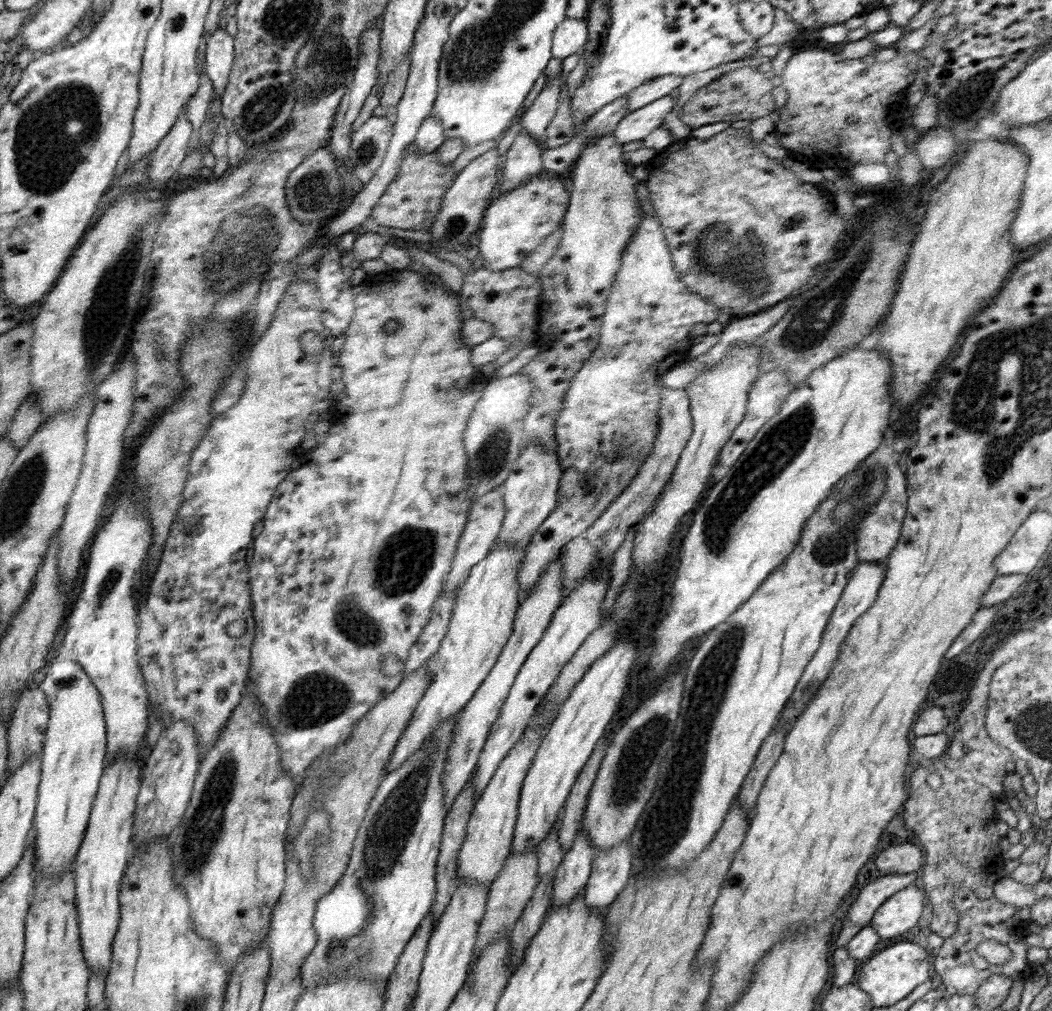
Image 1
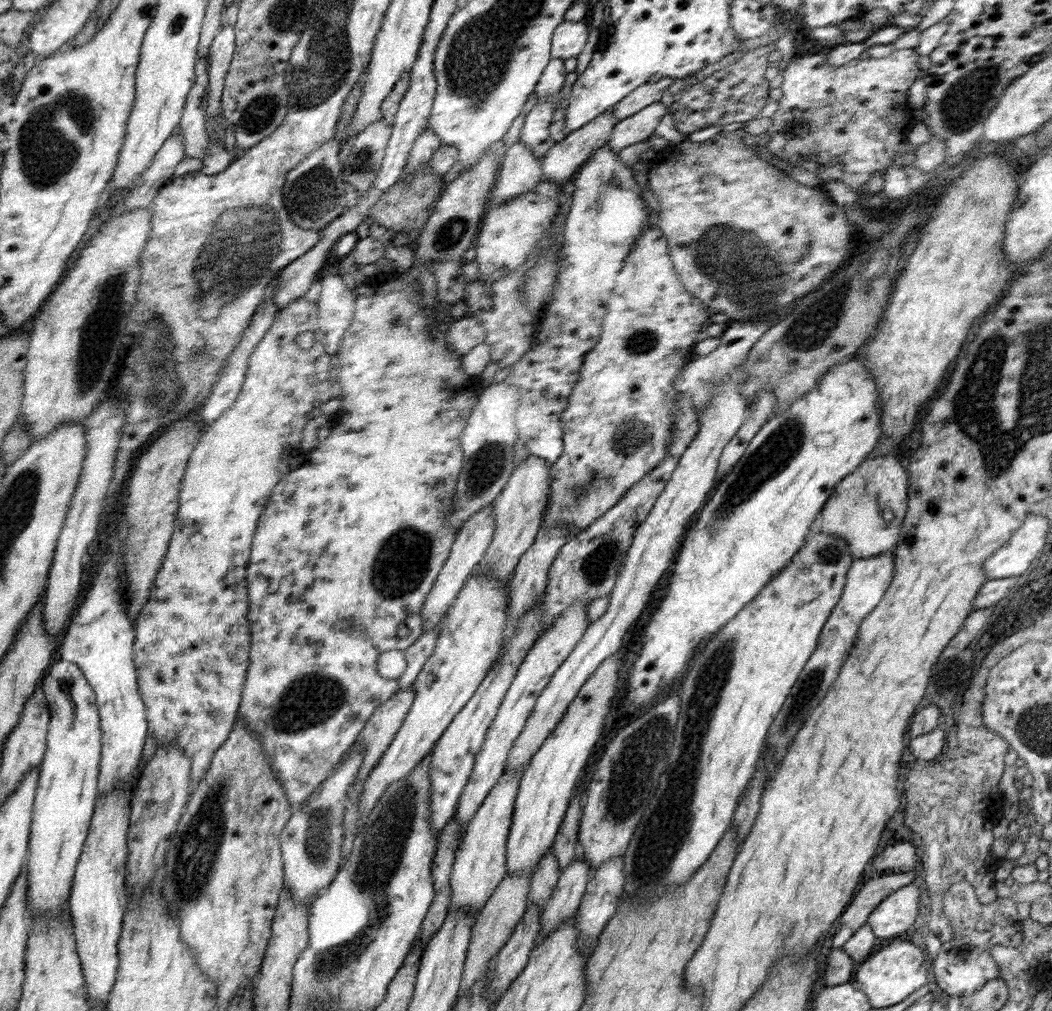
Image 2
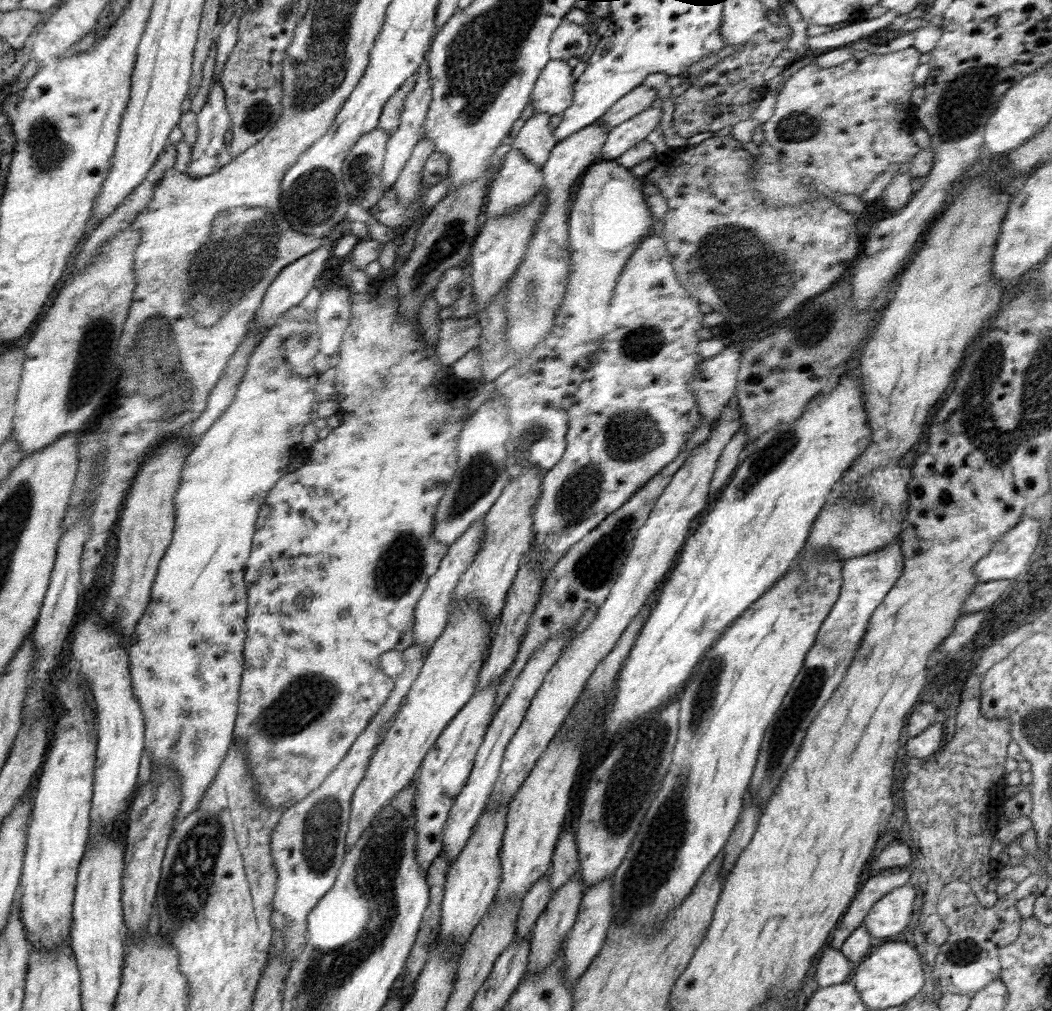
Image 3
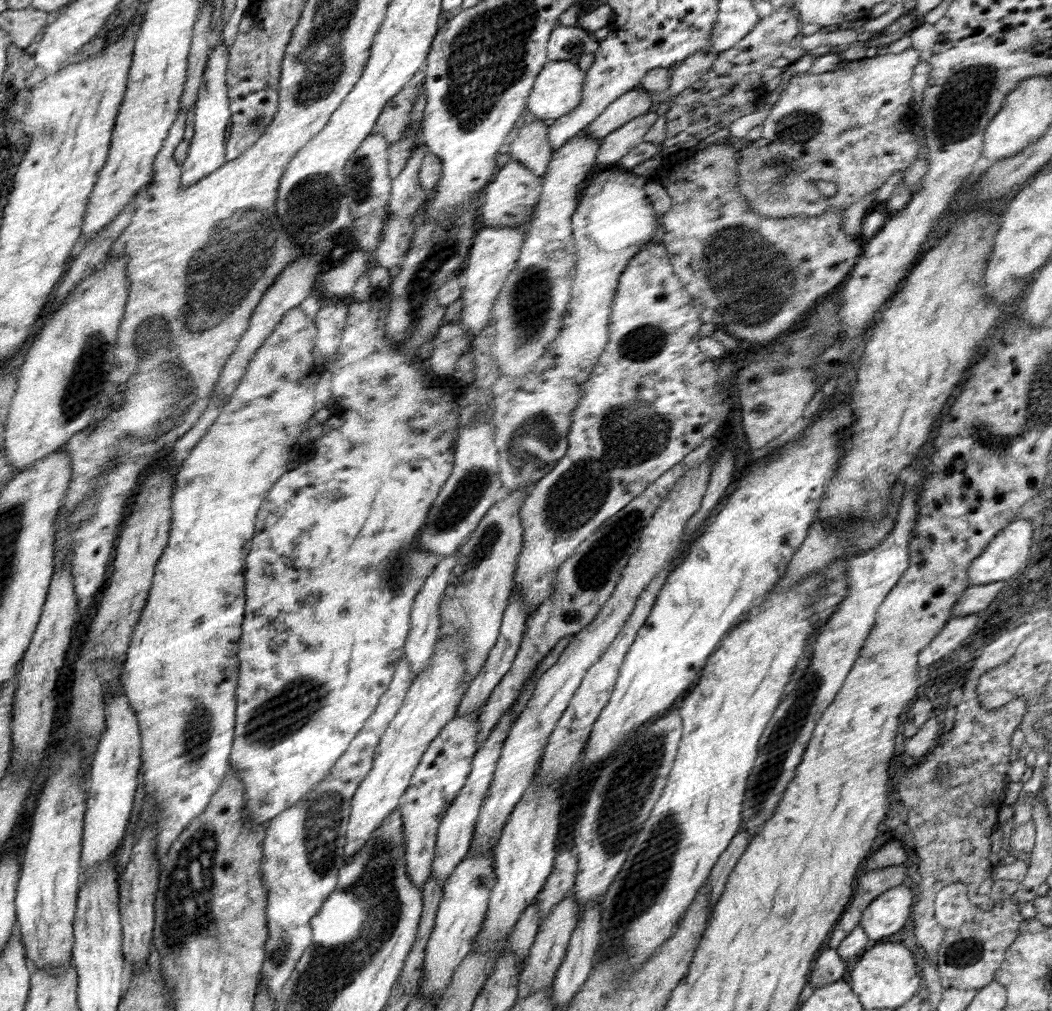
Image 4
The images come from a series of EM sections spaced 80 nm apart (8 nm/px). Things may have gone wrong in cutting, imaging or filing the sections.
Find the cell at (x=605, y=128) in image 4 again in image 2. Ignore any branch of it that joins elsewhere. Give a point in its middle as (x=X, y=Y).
(x=636, y=101)

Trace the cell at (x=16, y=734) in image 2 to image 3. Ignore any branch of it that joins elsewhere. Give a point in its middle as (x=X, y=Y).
(x=26, y=759)

